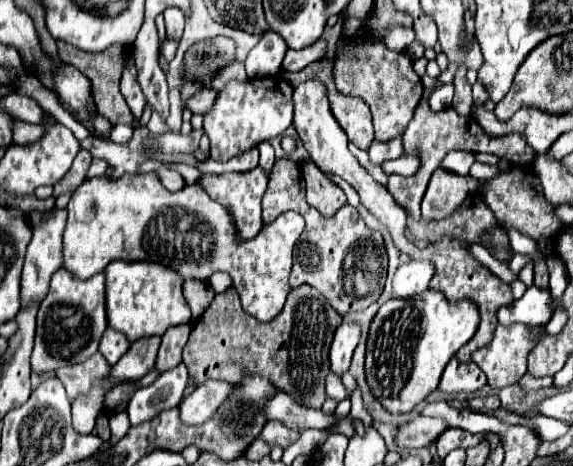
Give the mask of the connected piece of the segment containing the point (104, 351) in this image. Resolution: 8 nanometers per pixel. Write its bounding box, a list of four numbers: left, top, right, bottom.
[99,327,129,363]

